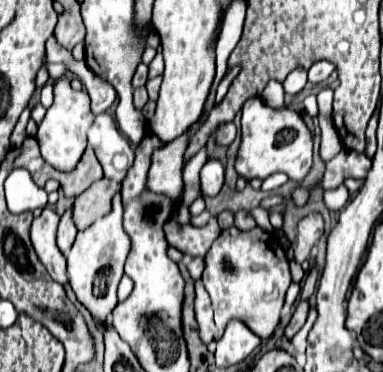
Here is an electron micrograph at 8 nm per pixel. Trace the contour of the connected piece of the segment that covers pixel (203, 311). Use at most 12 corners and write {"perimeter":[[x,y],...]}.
{"perimeter":[[194,284],[194,312],[200,340],[210,344],[214,338],[214,320],[210,296]]}

